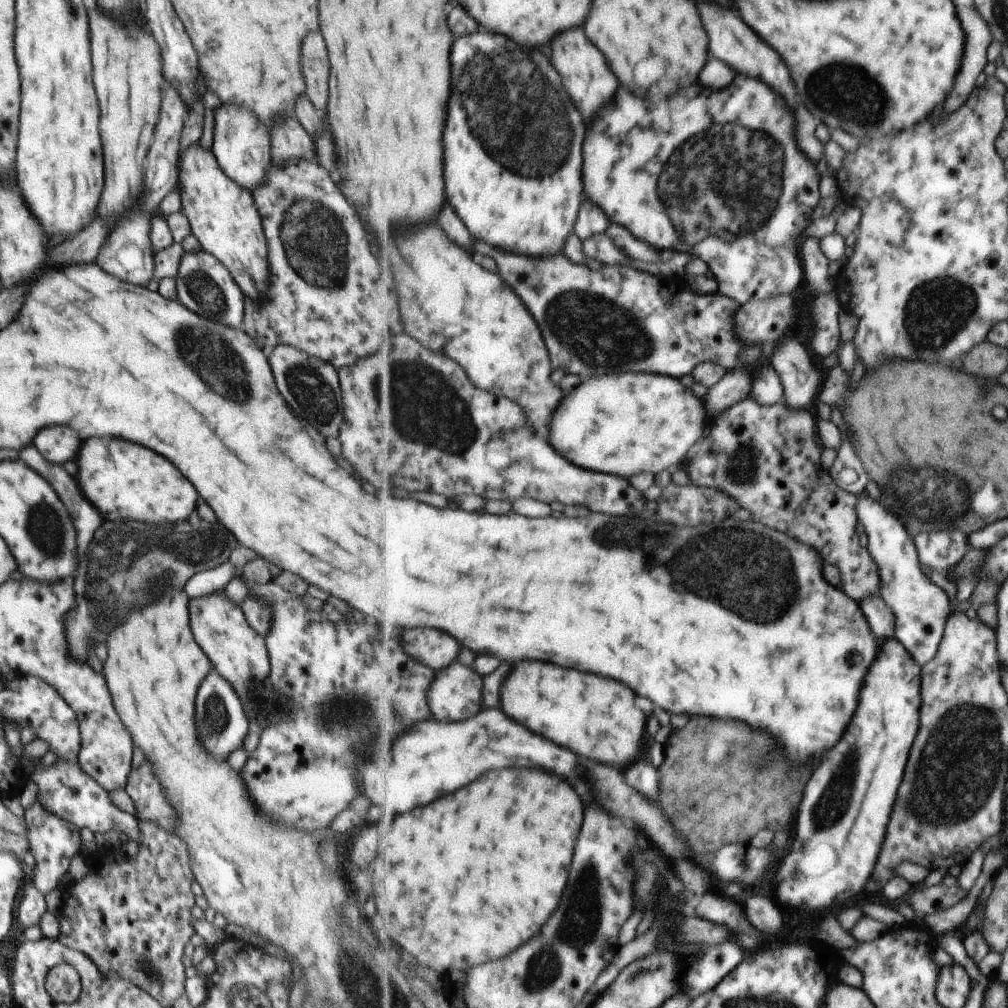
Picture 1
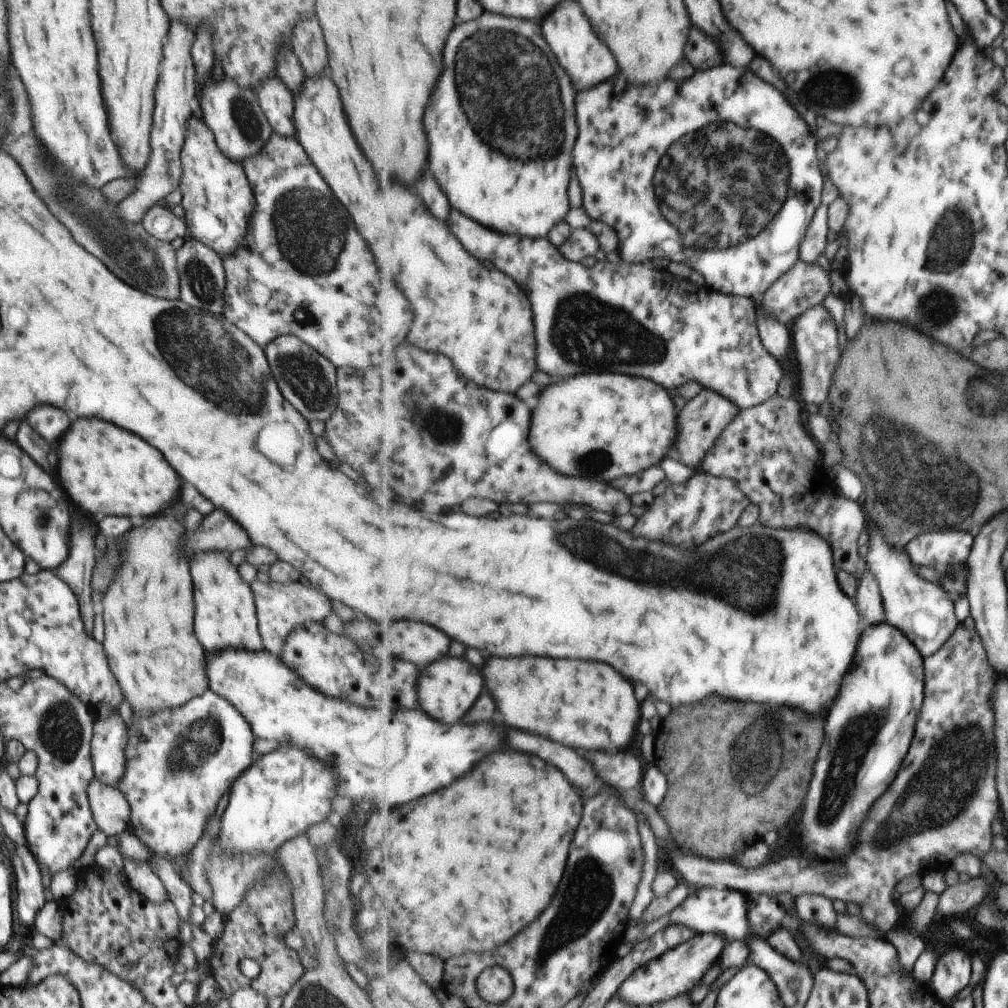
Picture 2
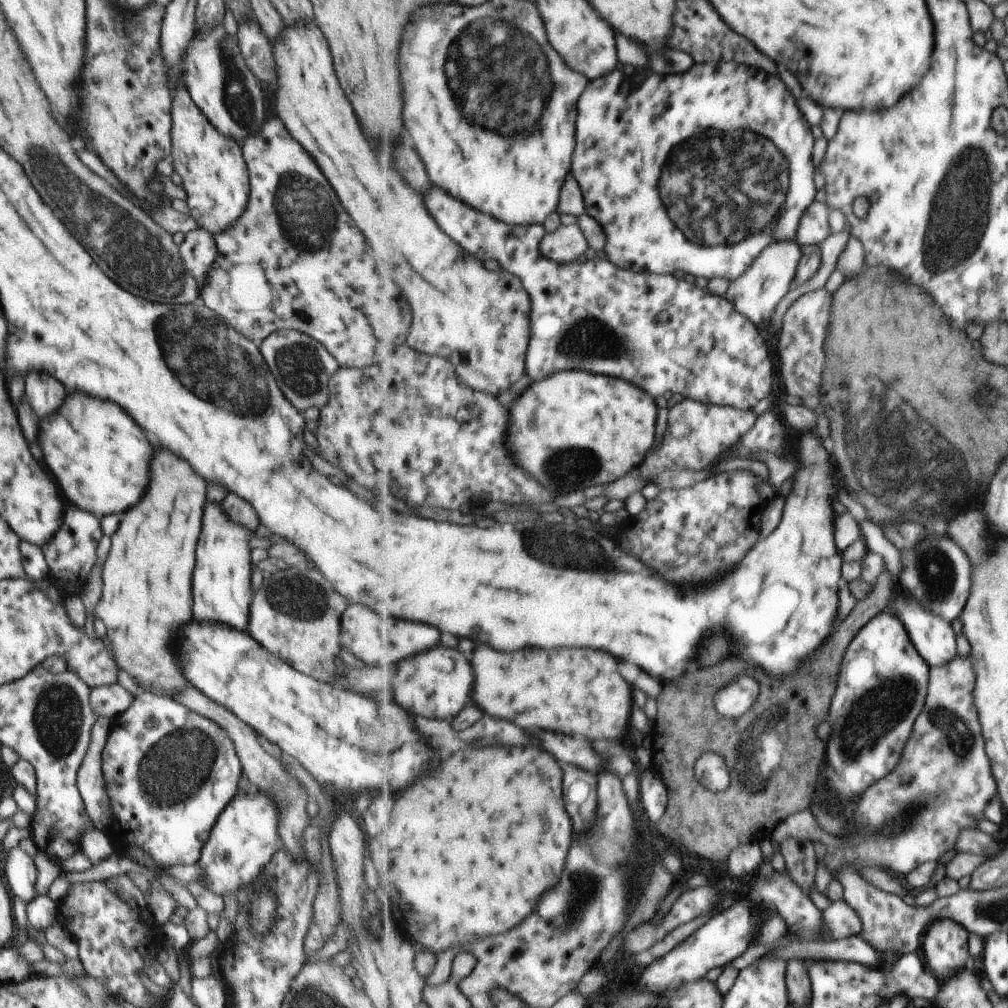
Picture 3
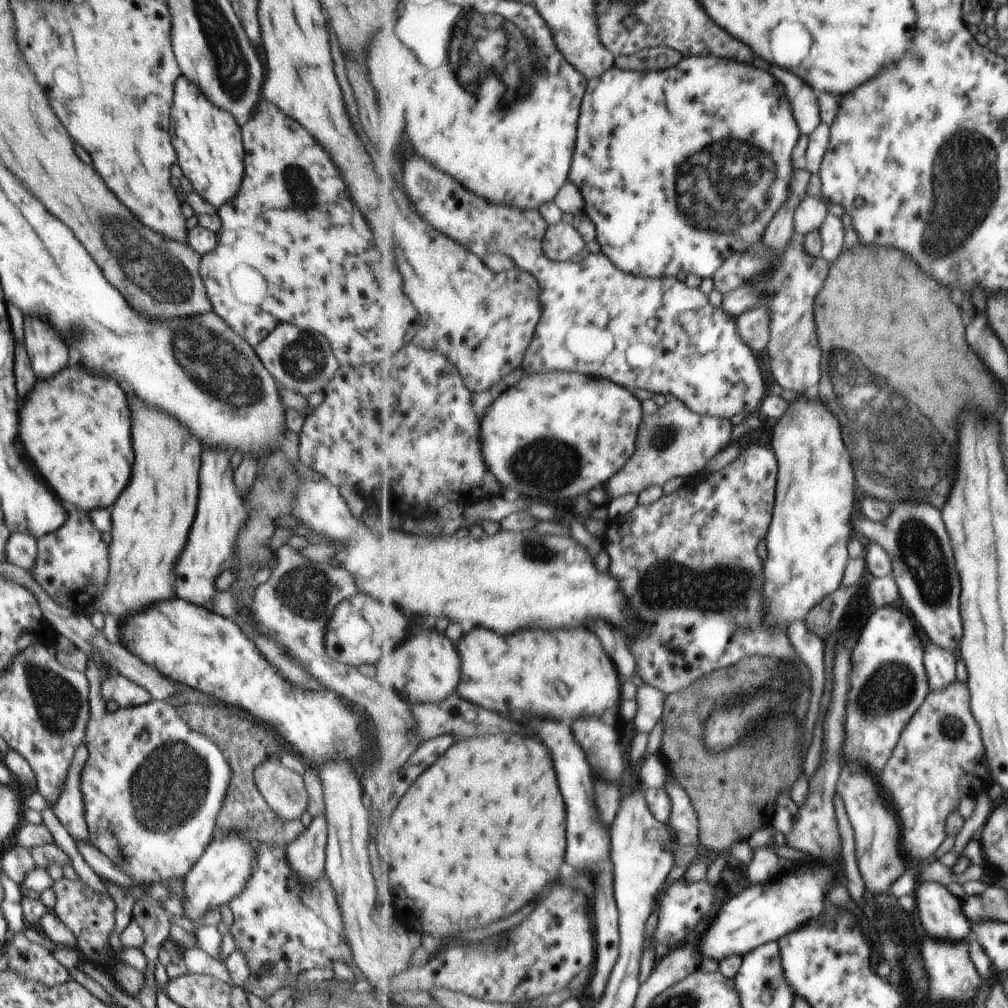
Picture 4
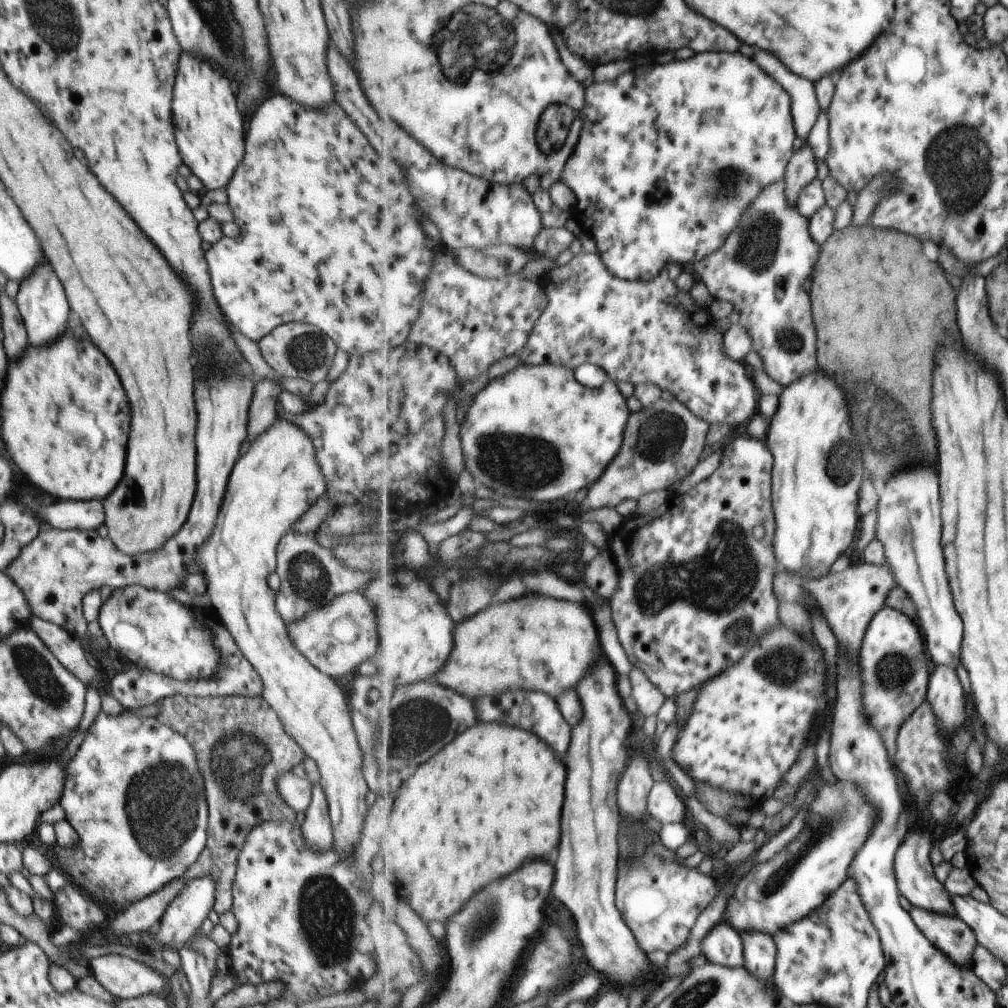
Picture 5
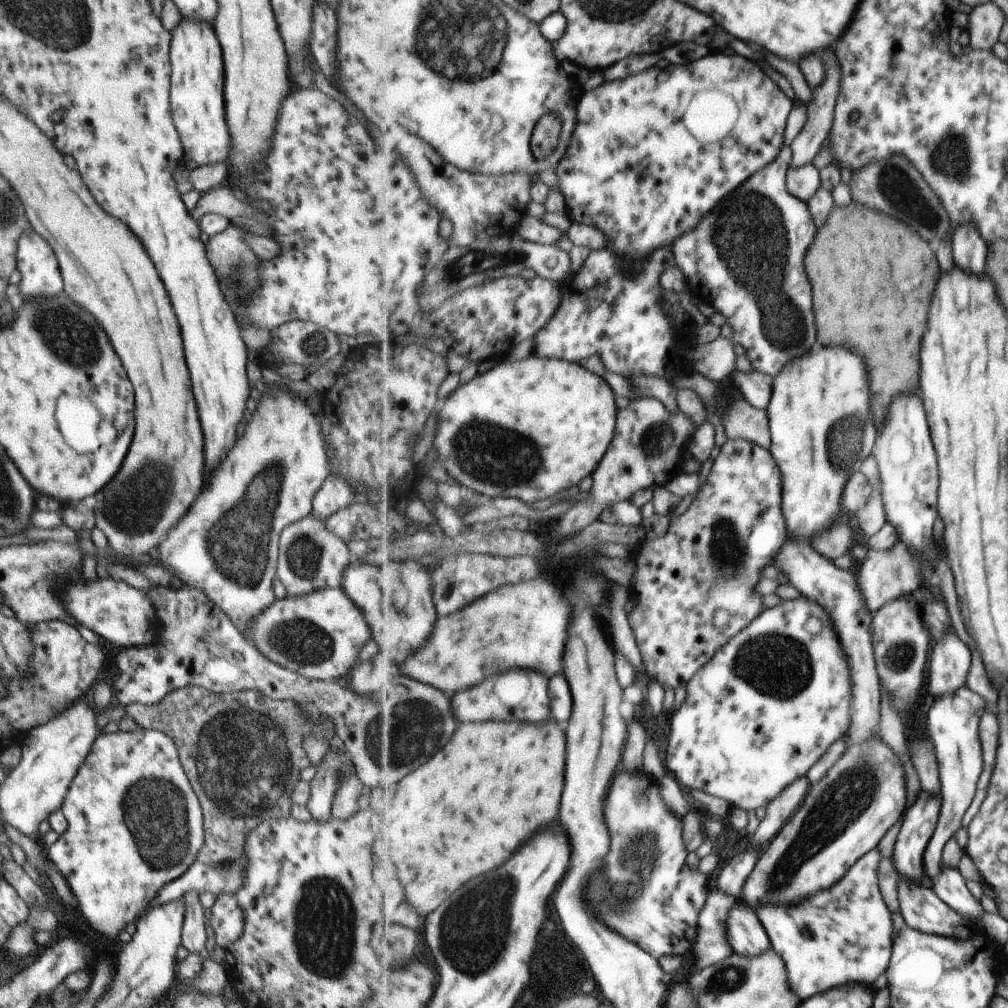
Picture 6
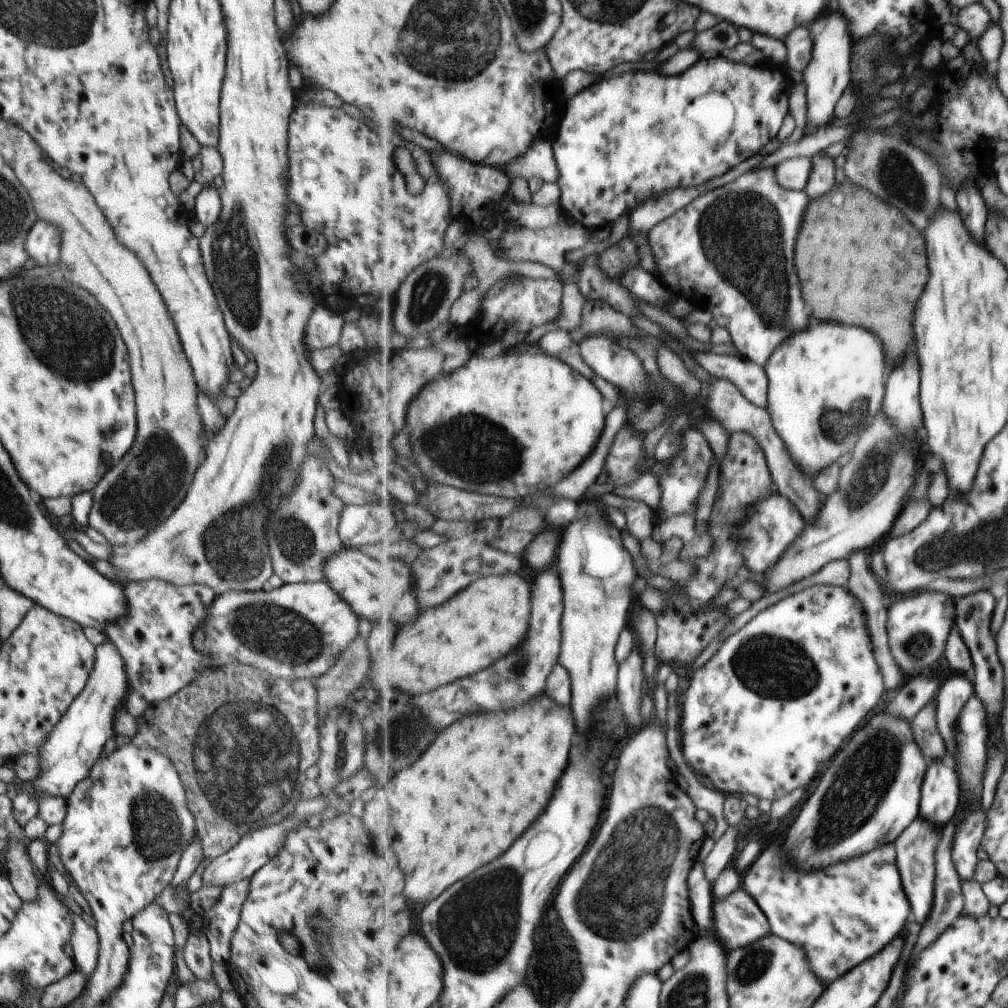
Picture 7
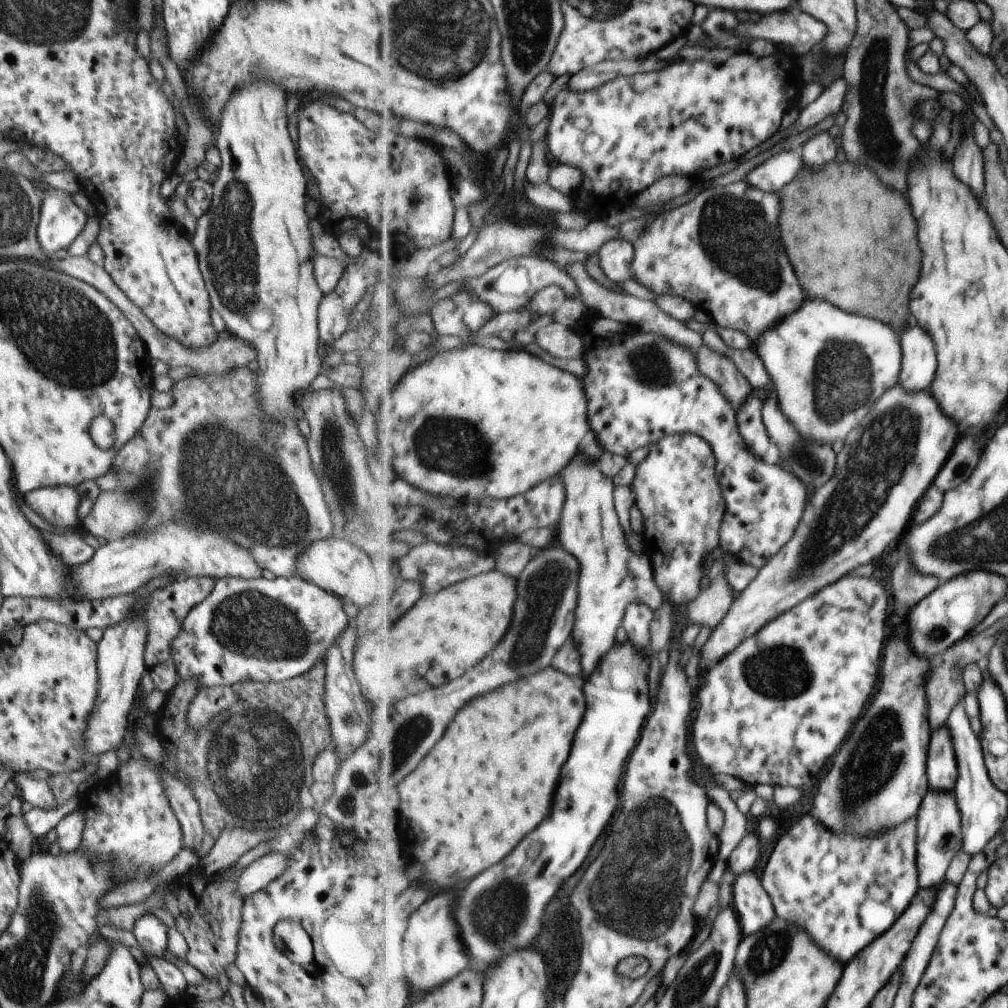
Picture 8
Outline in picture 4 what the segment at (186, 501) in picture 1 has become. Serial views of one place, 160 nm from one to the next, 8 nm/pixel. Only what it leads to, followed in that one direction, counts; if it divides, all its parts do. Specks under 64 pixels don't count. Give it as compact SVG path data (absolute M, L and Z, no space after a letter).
M73 364L47 382L37 380L19 412L17 436L25 454L59 500L84 512L111 506L129 482L133 462L123 390L111 378L89 374L81 364Z

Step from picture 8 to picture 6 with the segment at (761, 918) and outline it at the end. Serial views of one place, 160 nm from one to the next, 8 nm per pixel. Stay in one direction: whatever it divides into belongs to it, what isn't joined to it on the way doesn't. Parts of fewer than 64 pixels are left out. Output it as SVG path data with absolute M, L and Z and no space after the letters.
M739 902L729 912L726 922L727 940L733 950L744 956L763 955L772 948L772 940L756 910Z

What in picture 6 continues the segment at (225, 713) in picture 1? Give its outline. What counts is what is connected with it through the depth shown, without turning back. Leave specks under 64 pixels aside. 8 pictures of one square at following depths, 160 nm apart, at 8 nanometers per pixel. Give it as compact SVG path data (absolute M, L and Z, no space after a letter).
M137 727L131 732L119 730L110 734L101 732L90 746L85 760L78 766L59 810L65 817L66 827L58 835L57 840L54 840L45 848L46 858L64 878L64 881L70 888L70 892L77 900L80 914L87 919L89 926L95 930L96 934L101 934L109 942L114 942L117 934L127 924L131 924L135 918L141 916L151 906L152 900L164 884L178 879L189 868L189 865L196 860L196 854L199 852L204 839L202 829L203 817L197 797L181 768L176 746L169 737L165 736L163 730L140 729Z

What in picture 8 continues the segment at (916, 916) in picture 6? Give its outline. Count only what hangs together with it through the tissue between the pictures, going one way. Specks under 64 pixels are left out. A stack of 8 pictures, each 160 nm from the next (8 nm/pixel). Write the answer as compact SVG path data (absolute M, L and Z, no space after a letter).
M929 790L917 817L917 868L919 868L920 890L937 888L945 881L951 860L963 849L963 840L961 810L955 792Z

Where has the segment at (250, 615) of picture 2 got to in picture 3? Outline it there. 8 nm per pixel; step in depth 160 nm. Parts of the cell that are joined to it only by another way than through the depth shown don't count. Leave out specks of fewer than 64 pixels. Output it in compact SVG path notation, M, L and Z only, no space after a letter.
M205 504L195 550L195 566L191 572L191 612L195 620L215 620L217 624L247 633L249 602L253 596L250 584L250 550L247 546L249 536L251 532L241 524L231 522L219 504Z

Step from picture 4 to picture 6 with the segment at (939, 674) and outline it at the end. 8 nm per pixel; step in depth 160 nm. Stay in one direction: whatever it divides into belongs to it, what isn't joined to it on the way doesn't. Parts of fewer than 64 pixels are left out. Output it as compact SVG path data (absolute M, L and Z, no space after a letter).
M960 688L957 692L954 693L947 693L946 695L943 694L940 697L933 698L933 703L931 704L931 707L927 714L927 728L928 732L930 734L930 737L933 739L933 742L936 746L936 753L937 758L939 761L939 768L940 768L940 777L942 782L942 809L940 814L940 819L934 834L934 837L931 839L931 842L929 843L929 846L927 847L927 850L924 854L924 869L926 872L926 875L929 879L933 880L933 887L934 882L939 879L939 876L941 872L943 871L943 868L945 867L944 862L944 850L945 846L947 846L947 842L957 834L957 830L961 828L961 822L963 822L963 818L965 818L965 814L967 814L967 810L969 810L969 804L973 804L973 798L975 798L975 794L977 794L977 782L979 782L979 778L981 778L981 775L984 771L985 761L984 761L984 745L982 744L981 735L980 735L980 724L981 718L983 718L983 714L985 714L985 706L987 706L987 702L985 702L985 698L983 696L979 696L977 692L973 692L973 690L969 690L969 688Z

